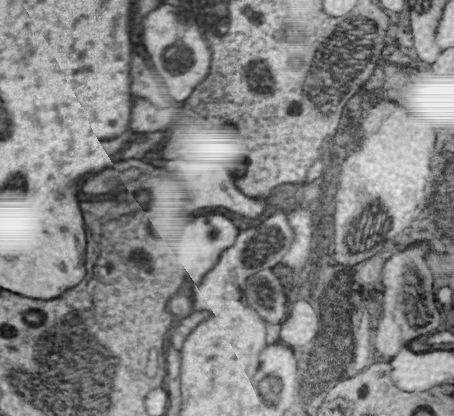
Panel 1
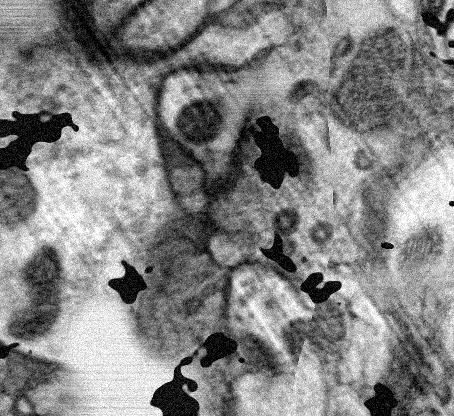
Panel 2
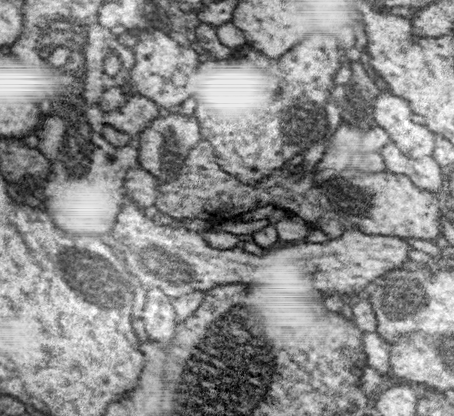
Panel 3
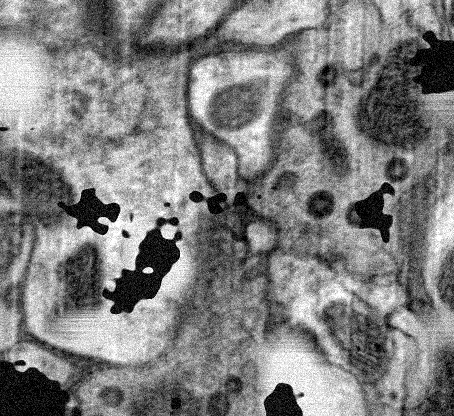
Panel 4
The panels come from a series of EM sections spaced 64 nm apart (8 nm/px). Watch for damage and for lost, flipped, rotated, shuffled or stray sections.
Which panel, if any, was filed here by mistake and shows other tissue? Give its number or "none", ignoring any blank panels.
3

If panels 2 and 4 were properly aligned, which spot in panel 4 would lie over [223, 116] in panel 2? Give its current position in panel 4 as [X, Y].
[254, 102]

